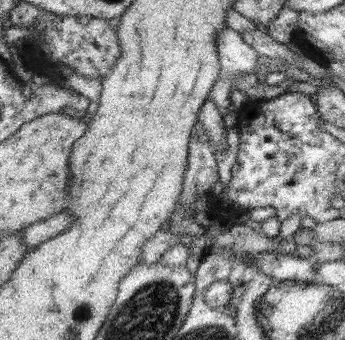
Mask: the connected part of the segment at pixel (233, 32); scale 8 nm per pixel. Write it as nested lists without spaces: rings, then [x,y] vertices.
[[[222,27],[217,34],[215,45],[221,66],[220,76],[233,86],[240,73],[254,72],[259,54],[244,42],[237,29]]]

